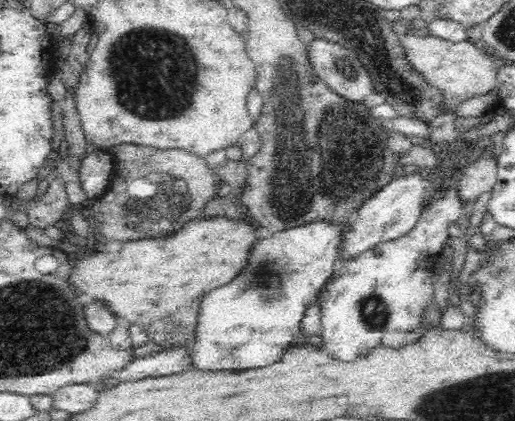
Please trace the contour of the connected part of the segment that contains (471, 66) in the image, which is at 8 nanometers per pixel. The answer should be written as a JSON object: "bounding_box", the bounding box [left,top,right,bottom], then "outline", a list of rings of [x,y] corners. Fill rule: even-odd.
{"bounding_box":[399,33,499,108],"outline":[[[409,33],[399,45],[411,71],[422,76],[422,83],[436,89],[443,101],[452,108],[474,95],[483,95],[495,88],[495,70],[499,62],[481,46],[473,47],[466,42],[452,44],[433,36],[419,37]]]}

